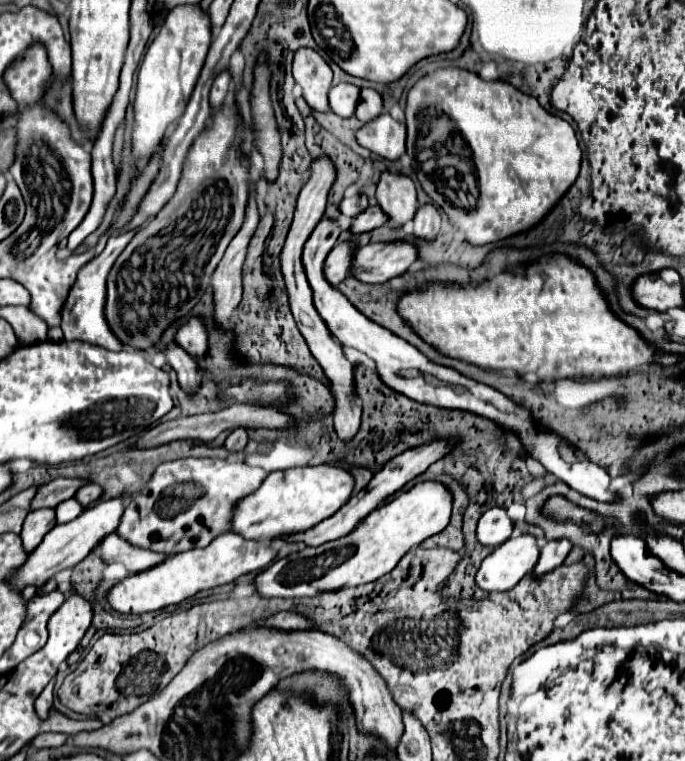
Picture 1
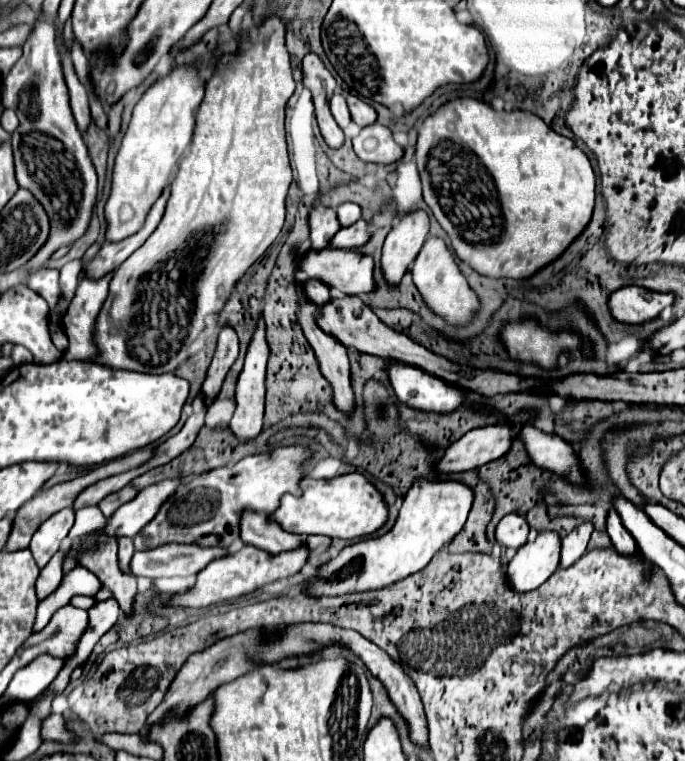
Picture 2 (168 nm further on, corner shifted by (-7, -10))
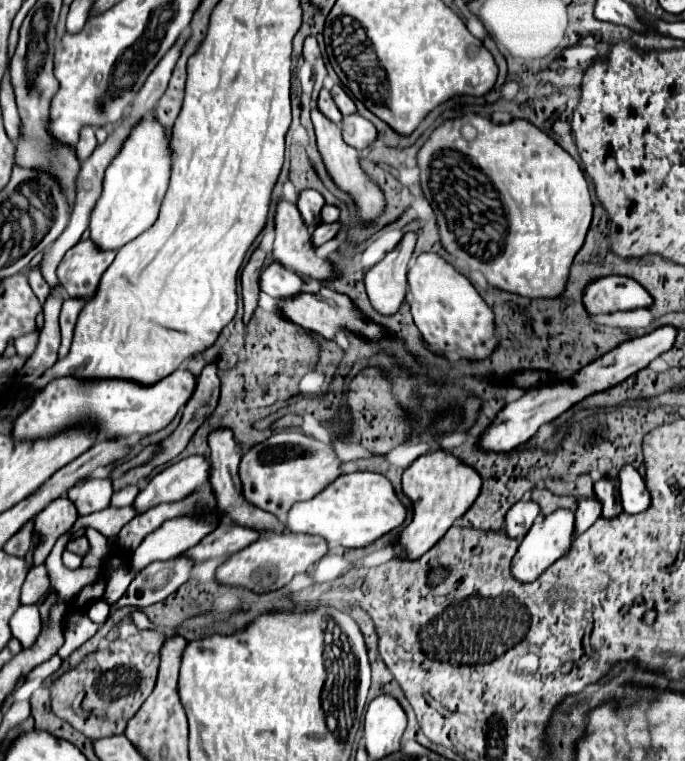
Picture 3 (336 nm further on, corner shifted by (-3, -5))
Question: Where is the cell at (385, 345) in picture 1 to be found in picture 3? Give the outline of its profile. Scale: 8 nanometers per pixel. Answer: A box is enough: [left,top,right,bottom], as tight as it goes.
[296,190,324,228]

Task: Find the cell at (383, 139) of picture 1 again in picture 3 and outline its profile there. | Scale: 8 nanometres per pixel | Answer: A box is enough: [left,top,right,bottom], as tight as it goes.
[342,114,376,150]

